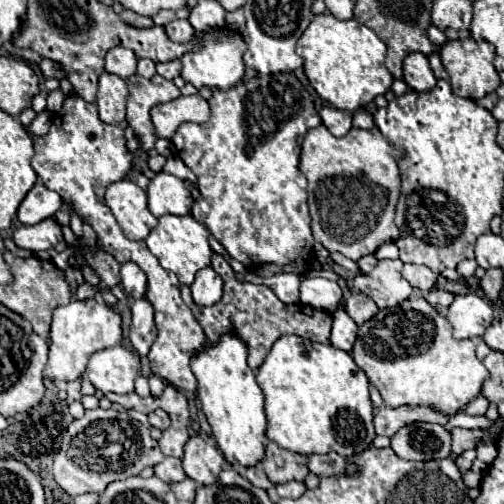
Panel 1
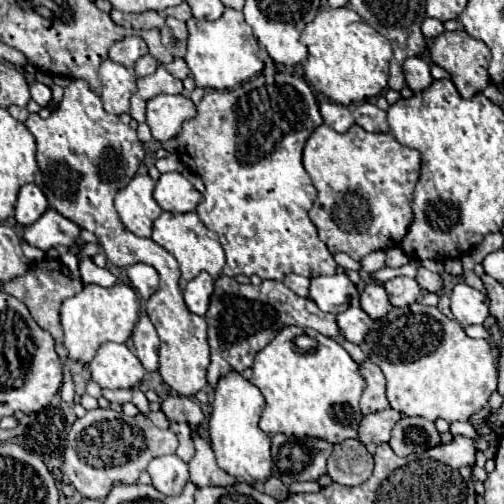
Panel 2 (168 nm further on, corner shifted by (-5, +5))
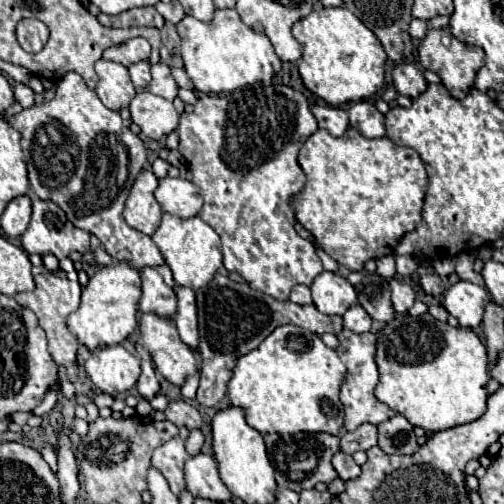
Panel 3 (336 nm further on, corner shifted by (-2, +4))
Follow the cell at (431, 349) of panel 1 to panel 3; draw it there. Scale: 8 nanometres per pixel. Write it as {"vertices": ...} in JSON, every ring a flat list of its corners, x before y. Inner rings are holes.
{"vertices":[[429,313,421,317,405,315,403,319,393,319,379,333,377,365,379,383,375,387,375,397,393,411,401,413,413,427,423,427,427,433,435,433,471,423,485,413,485,401,489,395,485,387,489,381,487,349,471,329,451,327,449,323,437,321]]}

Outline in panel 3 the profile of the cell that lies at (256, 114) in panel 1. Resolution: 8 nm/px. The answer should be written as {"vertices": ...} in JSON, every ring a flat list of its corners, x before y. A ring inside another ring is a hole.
{"vertices":[[259,85,247,87,247,89,239,89,239,91,233,91,233,93,227,93,227,95,199,95,193,111,191,113,183,113,181,119,179,119,179,127,177,127,177,133,179,133,179,139,181,139,179,141,179,153,187,161,189,169,193,173,193,183,201,189,201,197,205,201,199,217,207,225,211,225,217,231,217,235,221,237,221,251,223,251,223,265,225,265,225,269,239,273,247,281,247,285,251,289,267,293,267,295,271,295,271,297,275,297,279,301,287,301,289,293,291,293,291,289,295,285,299,285,299,283,301,285,311,285,313,279,323,271,321,259,315,253,311,241,307,241,307,239,303,239,303,237,297,235,297,231,293,227,295,225,295,215,293,215,293,209,289,205,289,199,295,193,299,193,303,189,303,185,305,185,305,173,303,173,303,169,297,163,297,153,299,153,303,141,307,141,307,137,311,133,315,133,315,131,317,131,317,121,315,121,311,109,309,109,309,103,307,103,305,95,299,93,299,91,295,91,295,89,291,89,291,87,285,87,285,85,277,85,273,89,273,95,269,95,269,97,265,95,263,87,259,87]]}

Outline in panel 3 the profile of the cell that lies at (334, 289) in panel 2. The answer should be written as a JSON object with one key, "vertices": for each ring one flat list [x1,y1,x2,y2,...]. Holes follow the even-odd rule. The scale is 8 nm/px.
{"vertices":[[323,271,311,285,313,303,325,315,343,315,353,303,357,303,357,293,353,285,337,275]]}

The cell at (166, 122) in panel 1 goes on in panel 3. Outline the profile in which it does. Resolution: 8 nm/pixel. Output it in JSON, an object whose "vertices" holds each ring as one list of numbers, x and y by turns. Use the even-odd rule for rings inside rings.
{"vertices":[[139,91,129,105,129,111,131,111,131,121,139,125,141,133,157,141,169,135,179,123,179,115,173,103,149,91]]}

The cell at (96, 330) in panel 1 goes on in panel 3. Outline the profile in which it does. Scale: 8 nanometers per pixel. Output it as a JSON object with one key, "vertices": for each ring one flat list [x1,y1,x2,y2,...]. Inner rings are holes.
{"vertices":[[119,261,109,267,99,267,81,293,81,307,67,319,69,329,89,349,123,343,137,327,137,303,141,297,139,271,129,263]]}

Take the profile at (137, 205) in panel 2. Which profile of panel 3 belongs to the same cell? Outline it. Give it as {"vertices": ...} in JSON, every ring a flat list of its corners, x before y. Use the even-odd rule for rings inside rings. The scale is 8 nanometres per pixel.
{"vertices":[[141,171,131,187,131,193,123,211,127,225,145,235,153,235,161,221,161,205,153,195,155,189,157,189,155,173]]}

